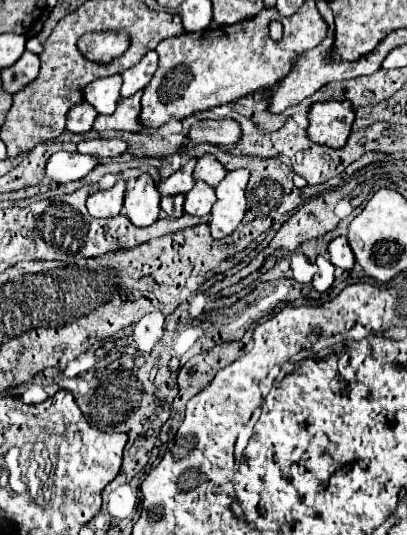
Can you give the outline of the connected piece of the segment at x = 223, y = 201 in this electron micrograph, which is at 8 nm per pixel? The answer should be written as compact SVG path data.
M238 169L228 171L222 183L216 187L218 201L212 205L210 213L210 231L214 239L230 235L242 221L246 213L246 185L250 171Z

